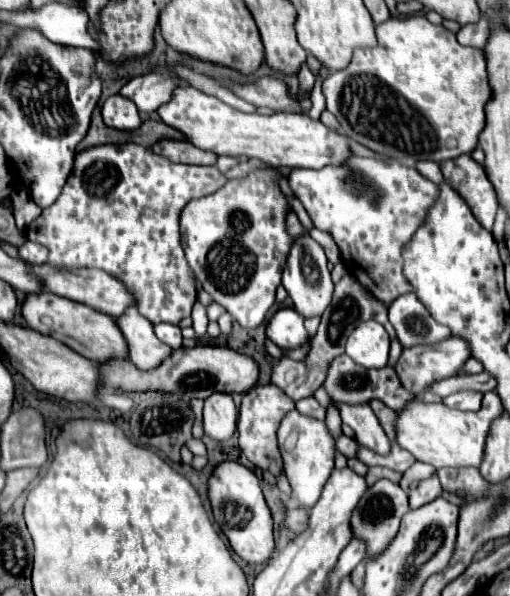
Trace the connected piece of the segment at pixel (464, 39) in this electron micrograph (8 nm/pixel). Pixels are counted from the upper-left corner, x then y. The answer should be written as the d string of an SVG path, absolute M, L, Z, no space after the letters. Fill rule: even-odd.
M480 19L478 23L470 23L470 25L464 25L458 33L458 43L462 45L470 45L470 47L476 47L476 49L484 49L484 45L488 43L488 37L490 37L490 25L488 21Z

